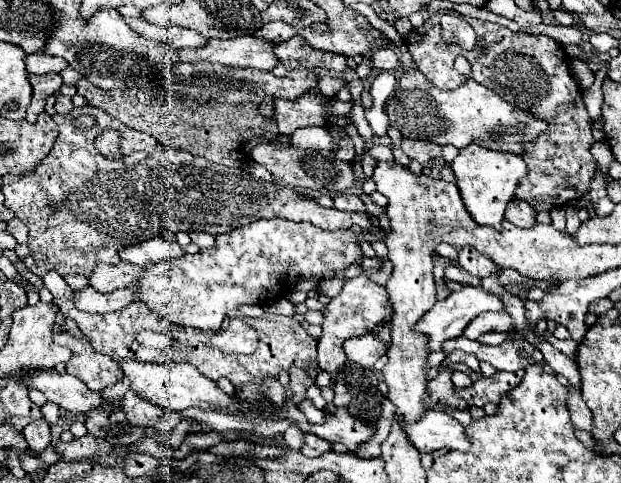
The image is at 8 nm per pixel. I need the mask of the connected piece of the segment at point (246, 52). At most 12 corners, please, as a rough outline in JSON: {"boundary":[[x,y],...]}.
{"boundary":[[254,35],[182,49],[182,61],[272,71],[274,43]]}

